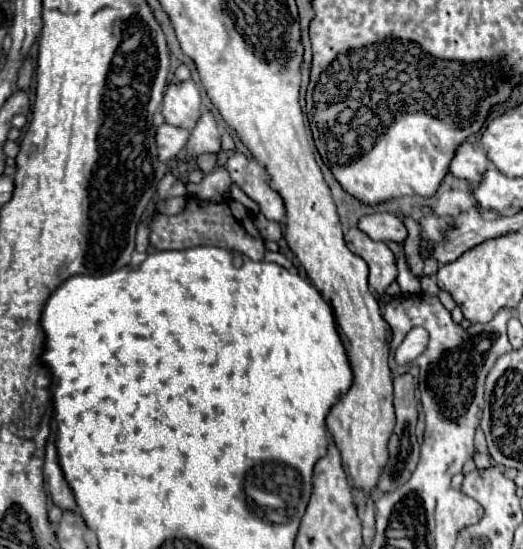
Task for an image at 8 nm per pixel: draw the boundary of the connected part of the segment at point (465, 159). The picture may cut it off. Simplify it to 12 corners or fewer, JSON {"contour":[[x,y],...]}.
{"contour":[[465,141],[455,153],[449,173],[477,183],[489,157],[485,149]]}

